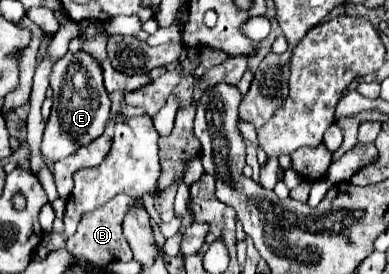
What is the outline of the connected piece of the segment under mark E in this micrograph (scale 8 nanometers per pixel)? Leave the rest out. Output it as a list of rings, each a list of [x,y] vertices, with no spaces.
[[[85,50],[67,52],[55,66],[49,76],[49,86],[53,88],[53,110],[45,126],[41,152],[49,160],[61,160],[73,154],[79,146],[85,146],[99,138],[109,122],[109,92],[103,86],[101,64]]]

